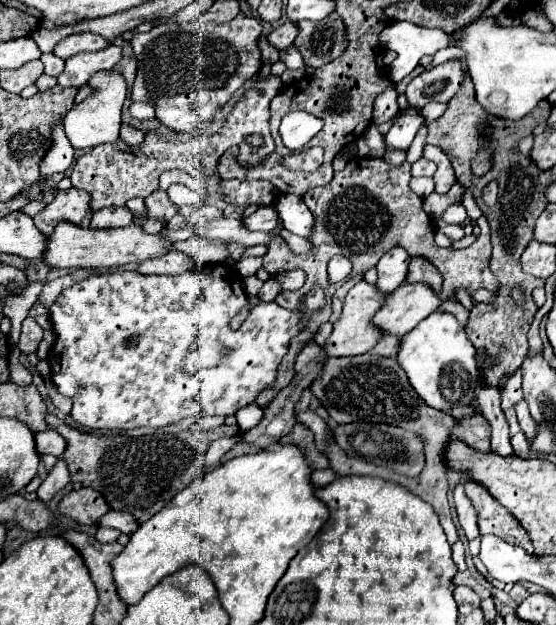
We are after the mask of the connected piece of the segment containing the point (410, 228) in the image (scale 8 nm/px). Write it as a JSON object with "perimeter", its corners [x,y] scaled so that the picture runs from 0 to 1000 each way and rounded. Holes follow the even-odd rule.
{"perimeter":[[[635,251],[624,258],[624,267],[617,274],[599,280],[595,293],[556,302],[545,312],[549,328],[567,344],[567,363],[556,379],[556,386],[567,392],[563,405],[545,408],[545,411],[527,408],[520,402],[520,395],[513,392],[513,386],[498,382],[498,386],[484,389],[484,398],[477,405],[477,421],[473,421],[473,427],[487,440],[502,437],[502,434],[520,434],[520,430],[545,430],[552,437],[545,469],[534,469],[534,478],[523,478],[523,485],[531,485],[531,488],[523,488],[523,494],[531,494],[534,482],[570,453],[585,462],[592,478],[610,462],[613,453],[592,453],[592,443],[588,443],[588,421],[599,408],[617,408],[617,411],[631,414],[635,434],[624,443],[624,446],[631,446],[631,443],[642,443],[642,440],[656,437],[660,430],[674,427],[682,411],[689,405],[696,405],[707,392],[728,395],[736,402],[736,408],[754,408],[754,411],[772,414],[790,430],[790,437],[797,443],[797,459],[800,459],[800,472],[793,472],[797,482],[822,482],[826,462],[836,462],[844,472],[851,472],[858,462],[876,462],[883,469],[894,469],[897,456],[887,459],[887,450],[883,450],[887,434],[879,430],[883,363],[872,346],[865,347],[865,373],[862,373],[858,386],[851,392],[844,392],[840,398],[782,395],[779,347],[761,338],[761,318],[739,306],[736,270],[739,267],[732,267],[732,261],[718,270],[707,270],[689,254]],[[833,443],[865,443],[869,456],[858,462],[844,459],[851,453],[836,453]]]}

